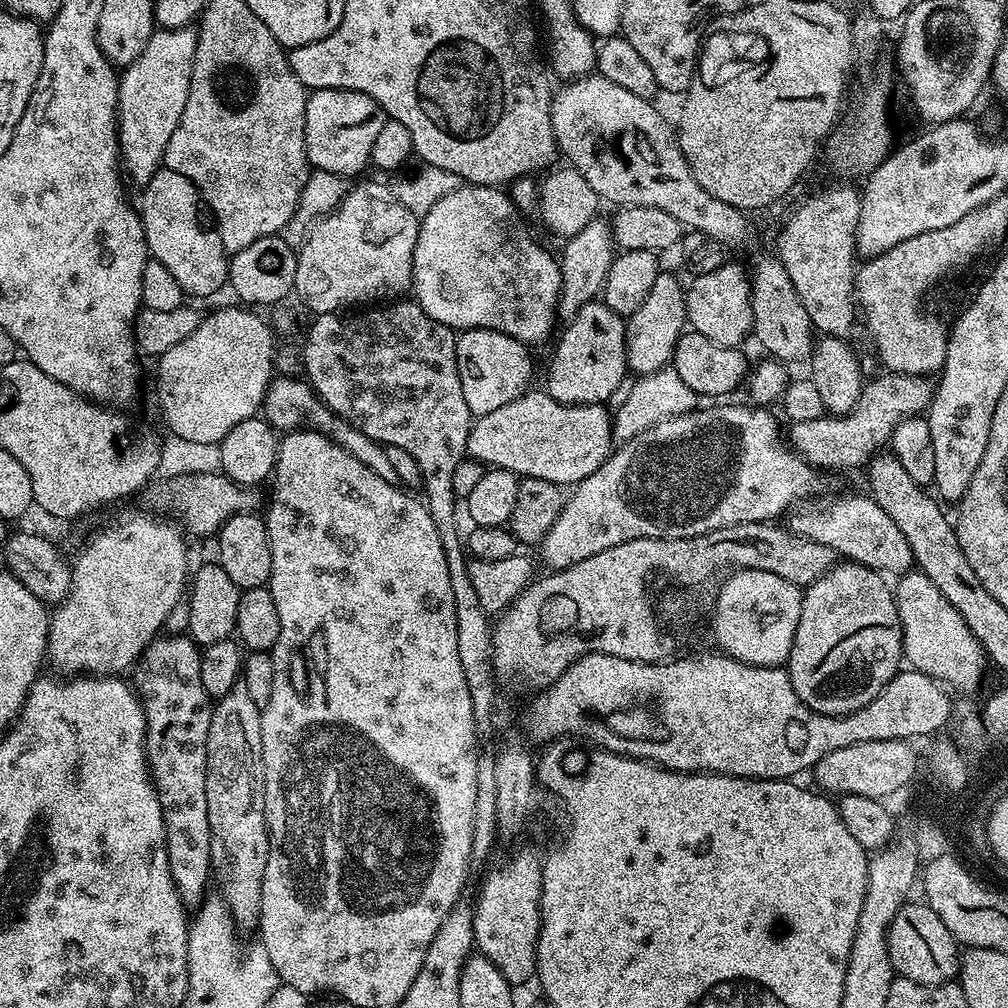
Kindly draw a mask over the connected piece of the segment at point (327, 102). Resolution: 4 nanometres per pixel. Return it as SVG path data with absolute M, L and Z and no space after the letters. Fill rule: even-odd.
M315 89L308 96L306 102L306 126L304 127L304 141L308 163L315 171L328 171L332 175L349 178L356 176L370 164L370 150L374 150L374 141L385 122L384 111L370 94L362 94L354 90L322 90Z

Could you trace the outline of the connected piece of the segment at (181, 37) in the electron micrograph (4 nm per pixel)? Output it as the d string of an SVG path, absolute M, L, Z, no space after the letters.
M192 26L153 31L145 50L133 64L123 69L119 77L116 114L120 158L127 179L129 176L137 186L148 184L156 169L161 167L170 134L174 134L182 110L186 110L196 53L196 33L197 29Z

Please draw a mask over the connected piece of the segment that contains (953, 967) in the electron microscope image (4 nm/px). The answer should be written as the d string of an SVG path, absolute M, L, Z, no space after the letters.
M909 902L902 905L890 922L888 948L890 962L900 976L919 984L946 984L957 979L961 949L950 930L946 930L946 922L942 922L942 918L934 914L927 902Z

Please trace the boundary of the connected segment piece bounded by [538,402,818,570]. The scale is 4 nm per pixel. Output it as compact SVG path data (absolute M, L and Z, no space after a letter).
M728 402L721 408L704 408L688 413L678 414L676 417L668 417L657 425L650 426L644 433L638 434L632 440L621 443L605 460L594 474L580 481L571 489L570 495L564 501L564 508L558 514L554 526L546 534L546 538L539 545L538 551L544 555L544 560L549 564L549 569L563 570L572 564L582 562L610 546L618 546L622 542L630 542L634 538L662 538L663 540L681 540L691 536L701 536L714 530L722 530L739 524L759 524L761 522L772 522L783 517L793 506L807 501L812 487L816 484L817 469L806 461L799 452L793 450L786 443L785 437L780 437L780 424L771 416L769 409L764 406L749 406L744 404L728 405Z

